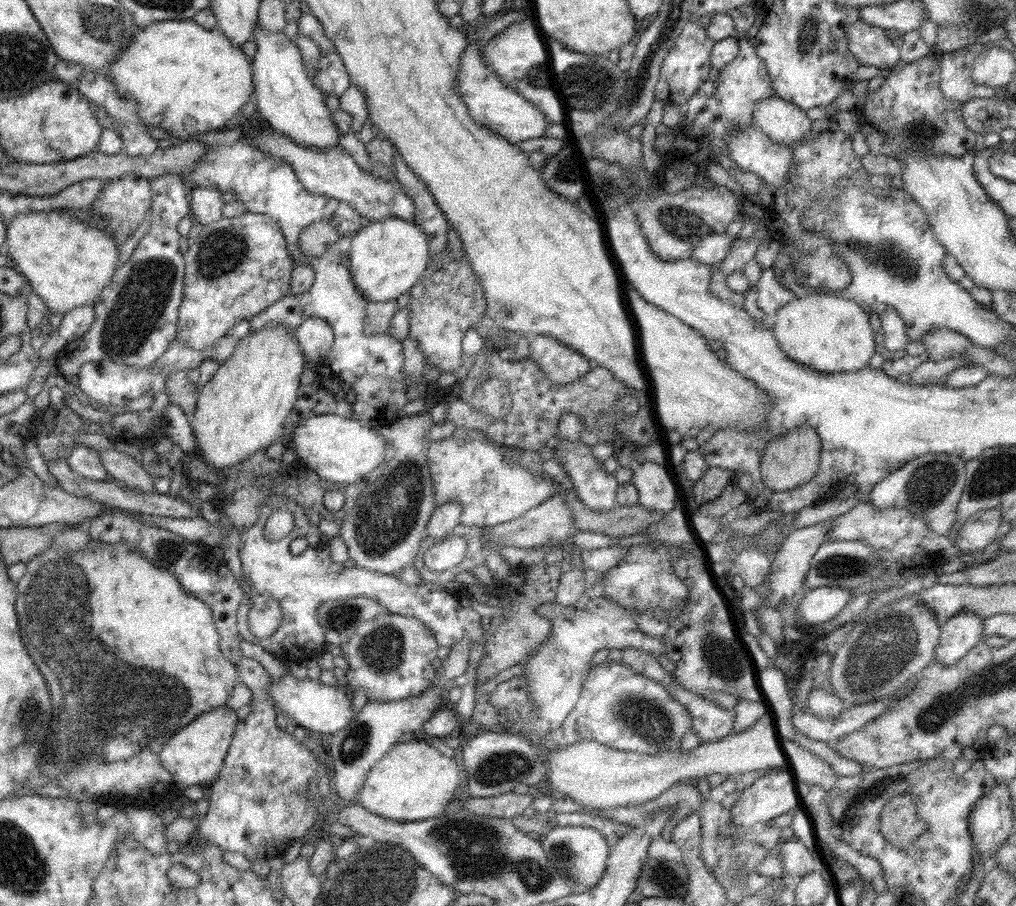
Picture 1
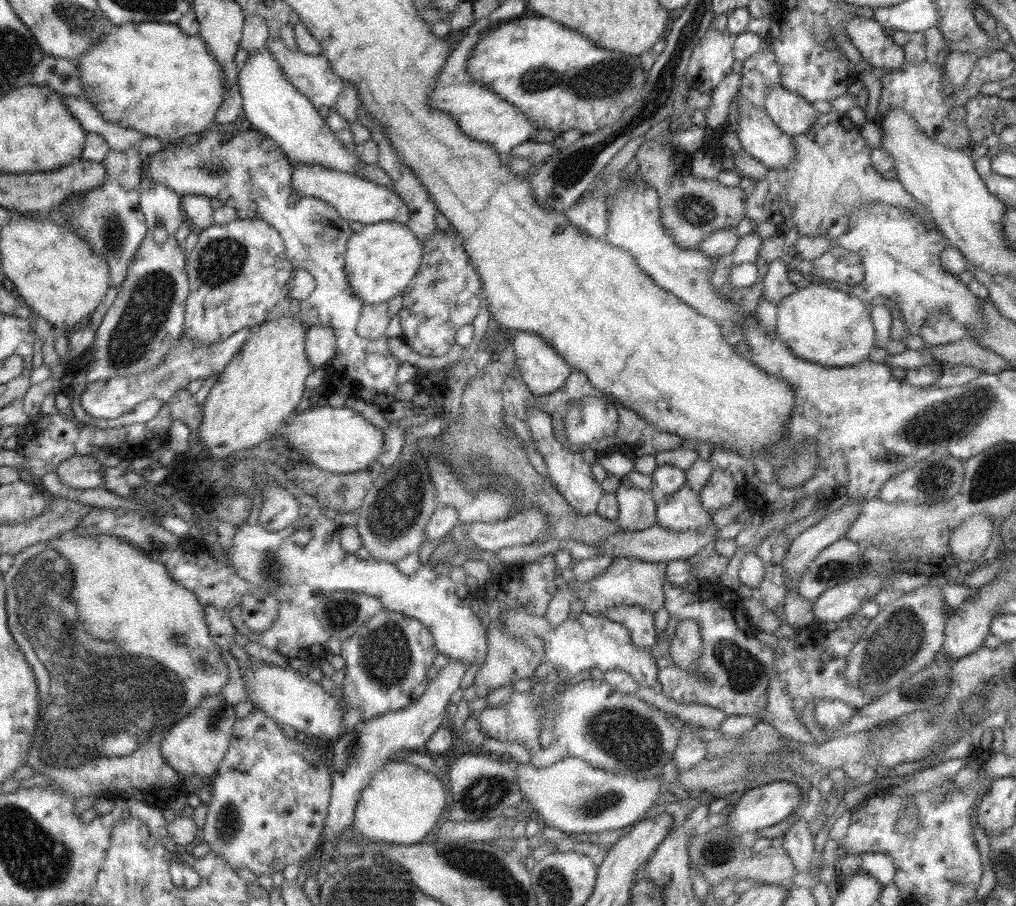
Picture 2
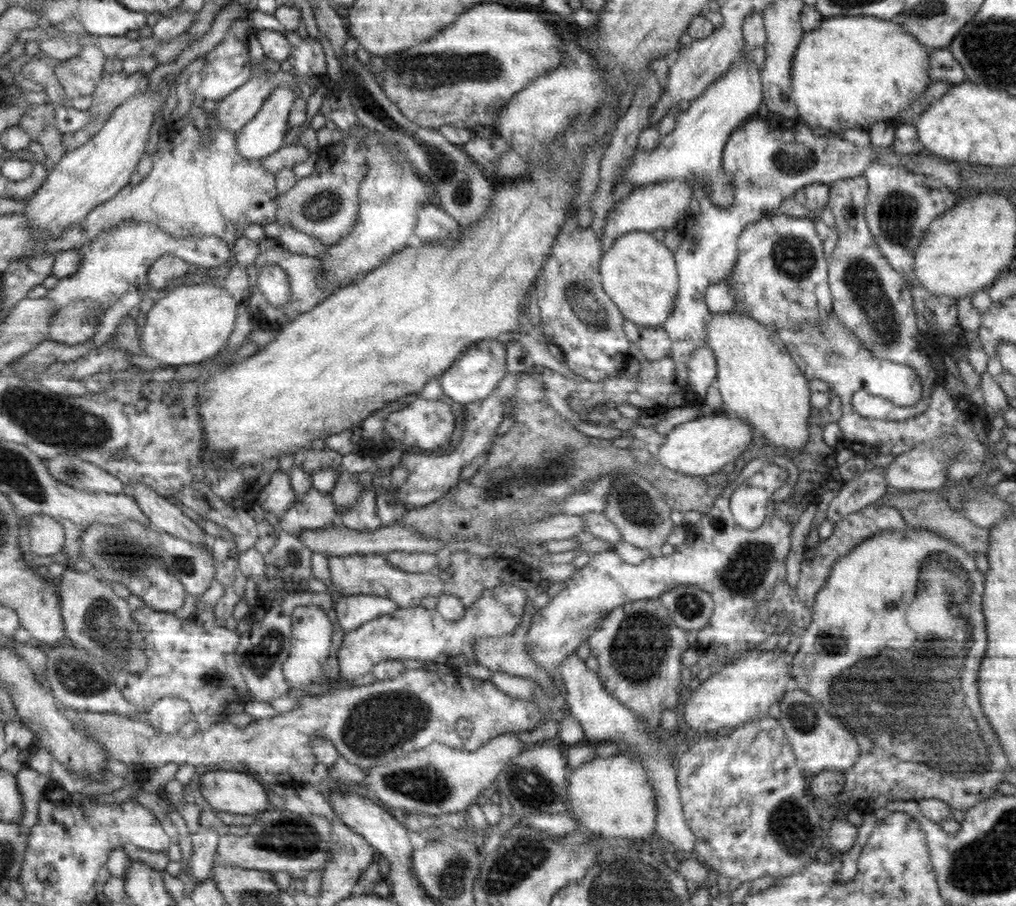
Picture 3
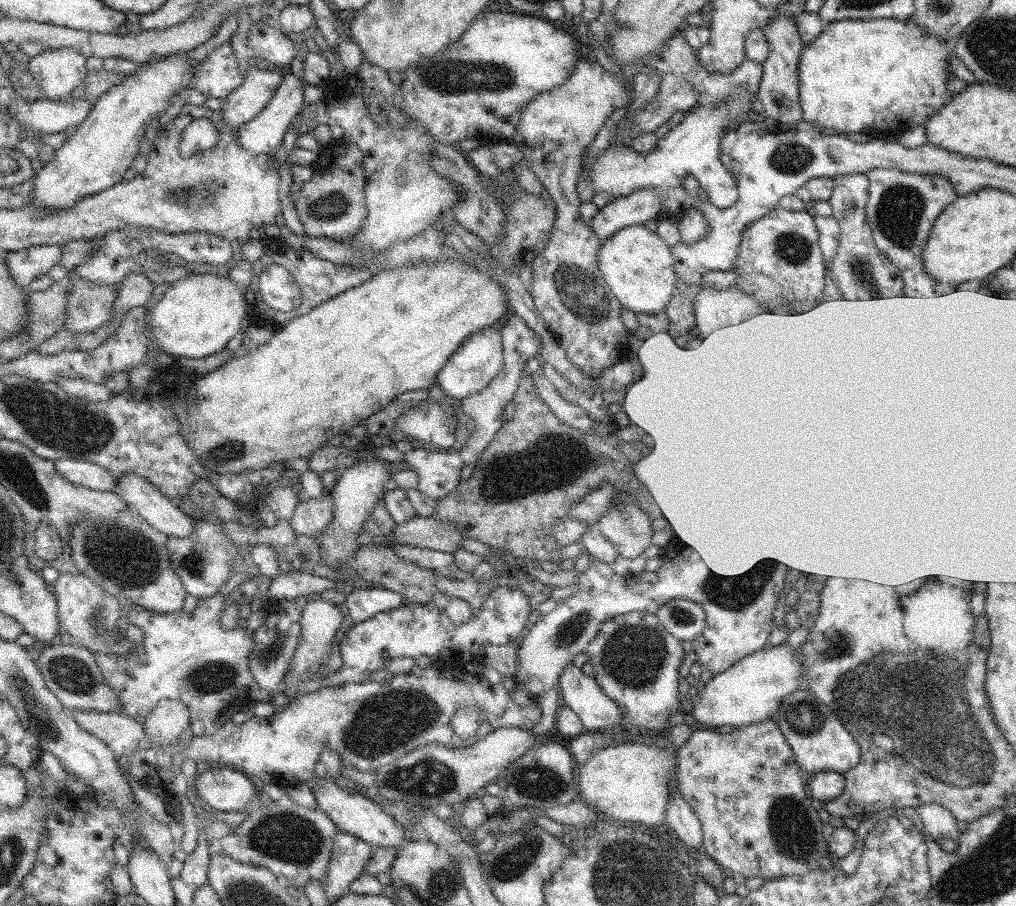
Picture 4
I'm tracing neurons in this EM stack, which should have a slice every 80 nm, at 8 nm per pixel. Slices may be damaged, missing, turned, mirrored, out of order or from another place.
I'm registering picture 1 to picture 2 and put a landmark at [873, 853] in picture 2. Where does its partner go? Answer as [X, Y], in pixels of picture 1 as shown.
[865, 853]

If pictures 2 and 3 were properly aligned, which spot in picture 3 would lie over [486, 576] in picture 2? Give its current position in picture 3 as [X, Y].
[537, 567]

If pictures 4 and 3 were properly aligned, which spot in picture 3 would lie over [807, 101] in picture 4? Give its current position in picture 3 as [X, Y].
[806, 96]

